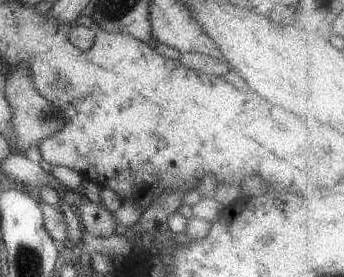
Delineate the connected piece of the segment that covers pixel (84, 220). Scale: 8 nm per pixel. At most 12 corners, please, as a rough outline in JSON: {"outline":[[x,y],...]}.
{"outline":[[89,200],[78,206],[80,227],[90,236],[114,232],[114,214]]}

